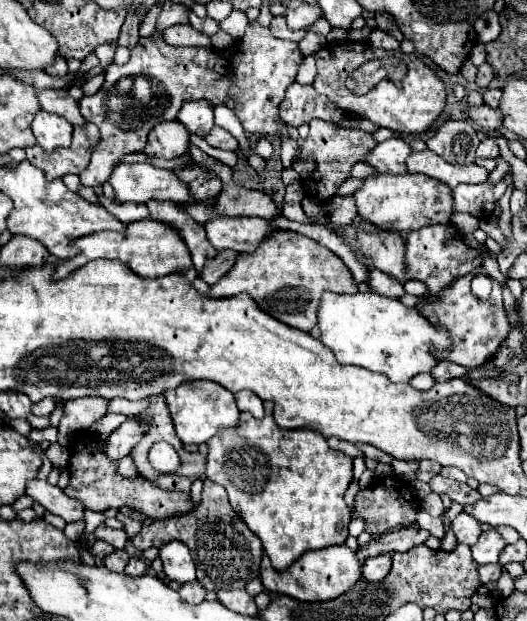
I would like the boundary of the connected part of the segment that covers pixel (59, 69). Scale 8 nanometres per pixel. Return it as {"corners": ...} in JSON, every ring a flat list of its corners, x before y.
{"corners":[[55,56,55,62,51,64,51,66,47,66,47,70,45,70,47,74,51,74,51,76,65,76,67,74,67,62,65,62,65,58,63,56]]}

